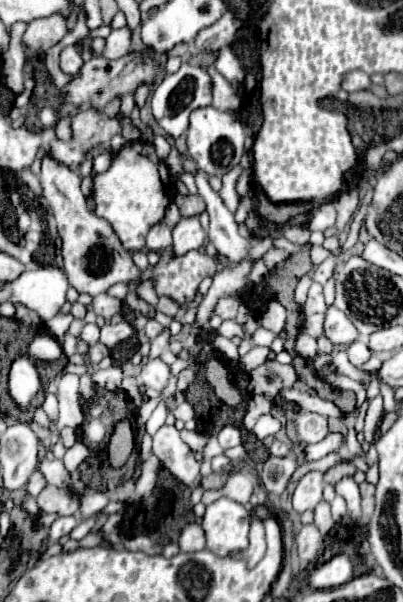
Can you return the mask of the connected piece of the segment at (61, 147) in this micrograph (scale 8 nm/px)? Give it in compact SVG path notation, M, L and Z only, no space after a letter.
M94 108L78 112L76 118L82 118L82 128L76 128L74 136L68 142L62 140L50 142L52 158L56 158L58 162L66 164L72 170L76 170L86 160L92 148L106 144L114 134L122 134L128 142L140 140L140 130L132 128L130 118L120 122L120 118L108 118Z

